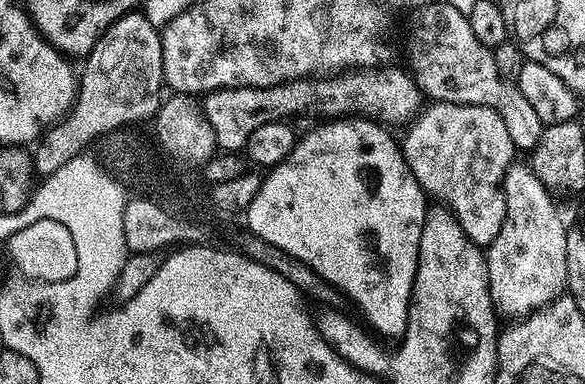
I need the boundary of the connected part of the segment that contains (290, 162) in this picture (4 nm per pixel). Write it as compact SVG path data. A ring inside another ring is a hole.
M344 116L326 121L324 124L326 126L317 126L310 134L302 133L297 139L297 147L278 166L272 167L264 175L258 194L243 214L243 218L249 221L248 233L287 252L296 262L310 266L321 277L321 281L336 288L340 293L342 290L383 337L400 339L409 323L409 304L413 300L413 281L419 260L419 236L423 236L423 224L427 213L426 195L419 192L417 181L410 175L409 165L404 162L400 153L395 152L395 138L393 142L392 136L384 130L386 127L380 121L366 116Z

